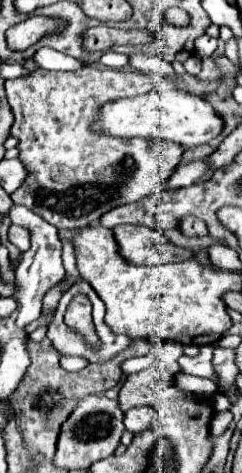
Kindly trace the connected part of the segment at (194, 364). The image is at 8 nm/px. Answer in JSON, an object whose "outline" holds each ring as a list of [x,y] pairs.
{"outline":[[[202,346],[200,354],[190,358],[190,356],[180,356],[180,366],[186,374],[192,376],[210,376],[214,378],[214,368],[212,368],[212,350],[214,346]]]}

